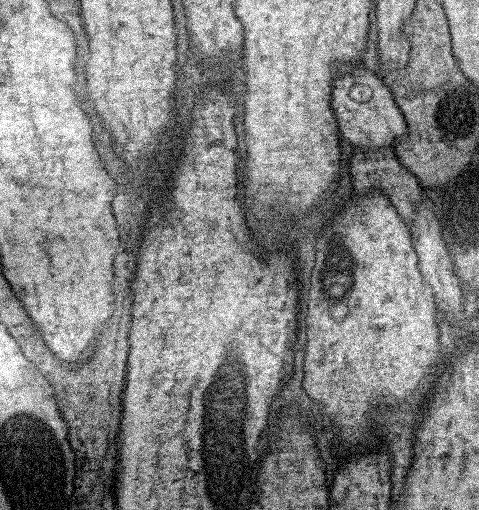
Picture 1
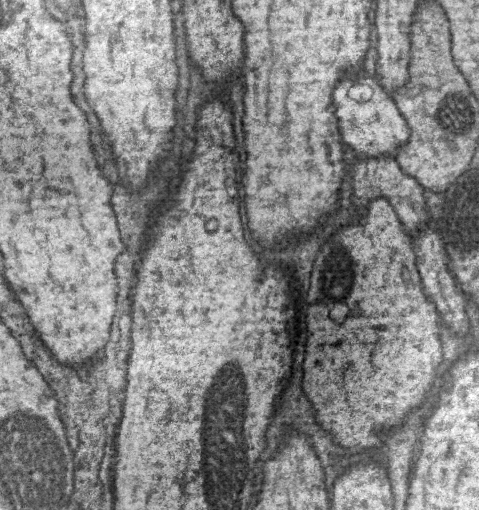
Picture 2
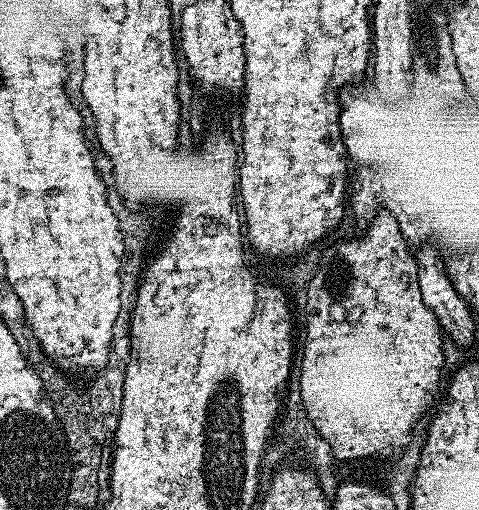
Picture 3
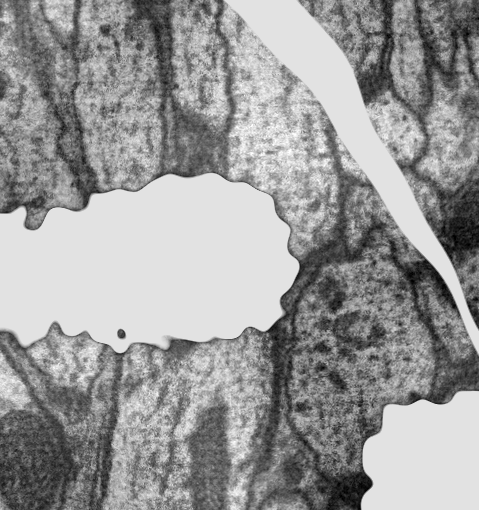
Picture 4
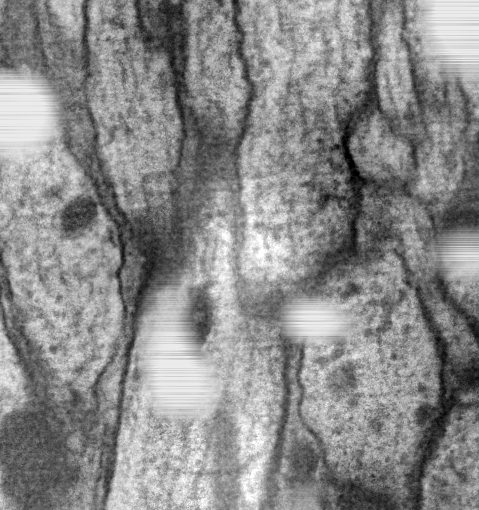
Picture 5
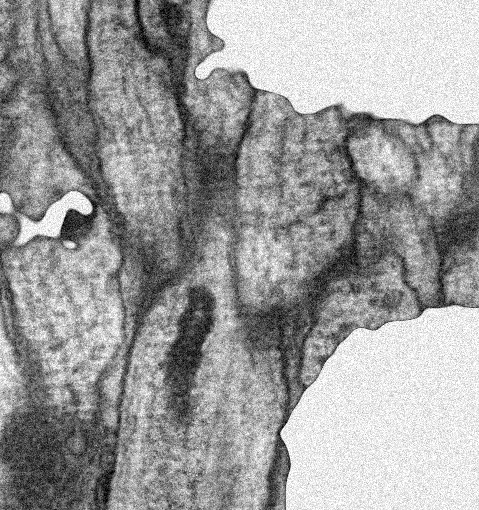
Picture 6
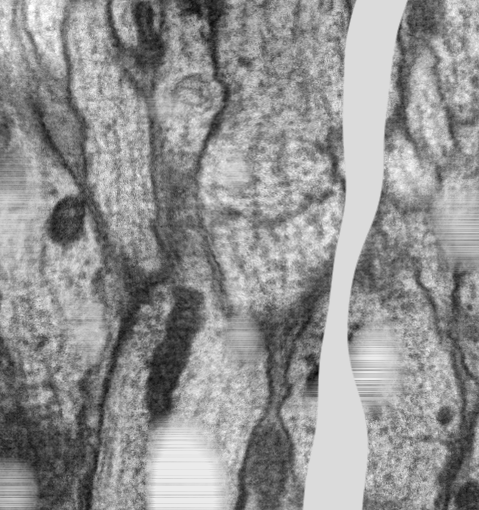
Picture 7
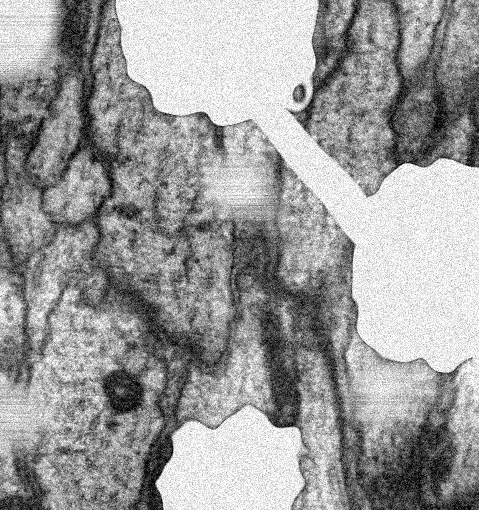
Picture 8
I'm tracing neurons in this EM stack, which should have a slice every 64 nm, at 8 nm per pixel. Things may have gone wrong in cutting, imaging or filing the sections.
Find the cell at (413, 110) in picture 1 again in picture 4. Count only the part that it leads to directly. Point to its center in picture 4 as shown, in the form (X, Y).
(454, 119)

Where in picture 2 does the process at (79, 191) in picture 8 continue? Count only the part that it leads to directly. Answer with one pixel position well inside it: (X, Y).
(376, 128)

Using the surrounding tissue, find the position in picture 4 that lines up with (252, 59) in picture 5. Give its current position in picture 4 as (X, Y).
(235, 73)

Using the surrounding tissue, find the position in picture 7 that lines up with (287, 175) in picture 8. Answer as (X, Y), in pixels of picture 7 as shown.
(146, 163)

